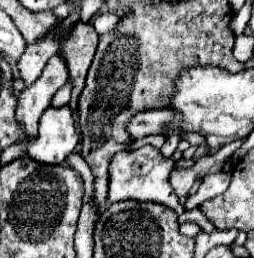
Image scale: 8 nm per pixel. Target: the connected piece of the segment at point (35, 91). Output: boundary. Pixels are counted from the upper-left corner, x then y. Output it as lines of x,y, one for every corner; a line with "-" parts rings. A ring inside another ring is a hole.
53,55
49,59
49,65
45,65
41,77
21,91
17,105
17,121
23,125
27,135
37,135
41,113
51,105
53,95
67,81
67,77
69,71
65,69
65,61

